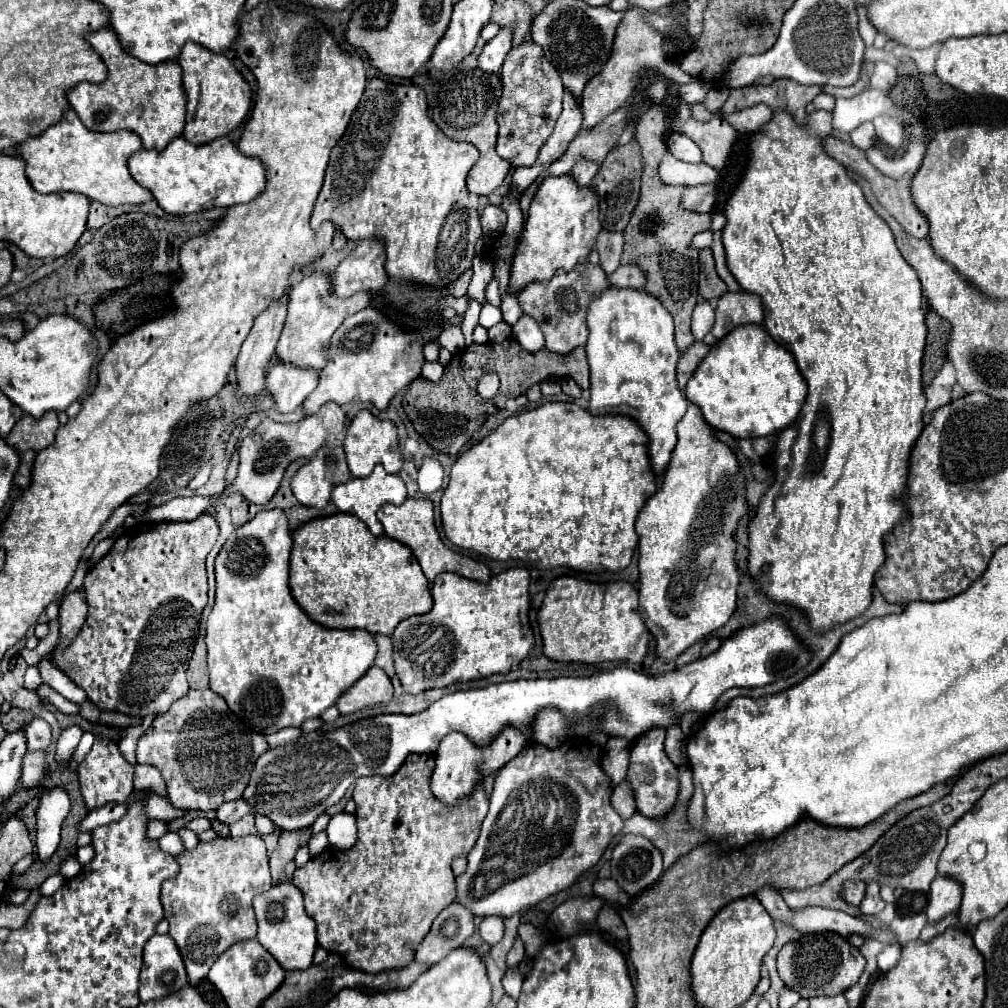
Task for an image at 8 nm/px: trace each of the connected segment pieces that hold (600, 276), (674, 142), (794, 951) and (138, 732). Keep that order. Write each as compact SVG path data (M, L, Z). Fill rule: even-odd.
M590 262L578 264L572 272L558 270L554 278L546 284L532 282L518 294L518 302L524 314L530 314L542 328L546 338L546 348L556 354L570 354L574 348L584 346L588 340L586 312L588 304L596 294L602 294L610 286L606 272Z
M672 134L668 140L668 150L679 160L688 163L702 162L702 150L696 146L692 140L680 136L680 134Z
M814 932L802 934L796 940L788 940L778 952L776 960L782 982L796 990L802 998L814 996L836 996L846 992L854 982L858 982L864 972L866 960L858 948L854 948L846 938L832 932Z
M150 714L142 720L142 724L138 726L128 726L128 728L120 728L120 740L118 740L118 748L120 748L120 754L124 756L126 762L130 762L132 766L136 766L136 742L138 738L152 726L154 718L158 714Z

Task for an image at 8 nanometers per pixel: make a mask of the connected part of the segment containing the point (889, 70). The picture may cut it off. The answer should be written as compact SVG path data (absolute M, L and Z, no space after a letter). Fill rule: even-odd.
M878 62L876 64L876 72L872 76L872 86L874 88L882 88L882 90L890 90L890 86L894 86L898 80L896 76L896 68L886 64L886 62Z

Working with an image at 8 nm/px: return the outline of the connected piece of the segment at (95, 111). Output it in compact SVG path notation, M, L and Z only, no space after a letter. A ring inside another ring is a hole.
M100 28L86 34L88 44L100 54L108 68L108 78L102 84L80 82L66 90L66 100L80 116L82 124L98 132L132 130L140 136L144 148L162 150L168 142L182 134L186 118L186 92L182 86L182 68L176 60L150 66L138 58L130 58L110 28Z

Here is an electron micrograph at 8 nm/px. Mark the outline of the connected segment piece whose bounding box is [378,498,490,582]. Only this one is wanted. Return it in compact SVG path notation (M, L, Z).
M408 498L404 504L400 506L394 506L394 504L384 504L380 510L378 510L378 520L382 522L384 526L384 532L386 536L406 544L412 554L416 556L416 560L420 562L422 566L422 572L424 576L428 578L428 582L432 582L438 574L442 572L456 572L460 574L462 578L468 578L468 580L476 580L476 582L488 582L490 580L490 572L486 568L484 562L478 562L470 556L462 556L458 552L452 552L438 536L436 532L436 526L434 526L434 508L432 508L432 502L428 498Z

